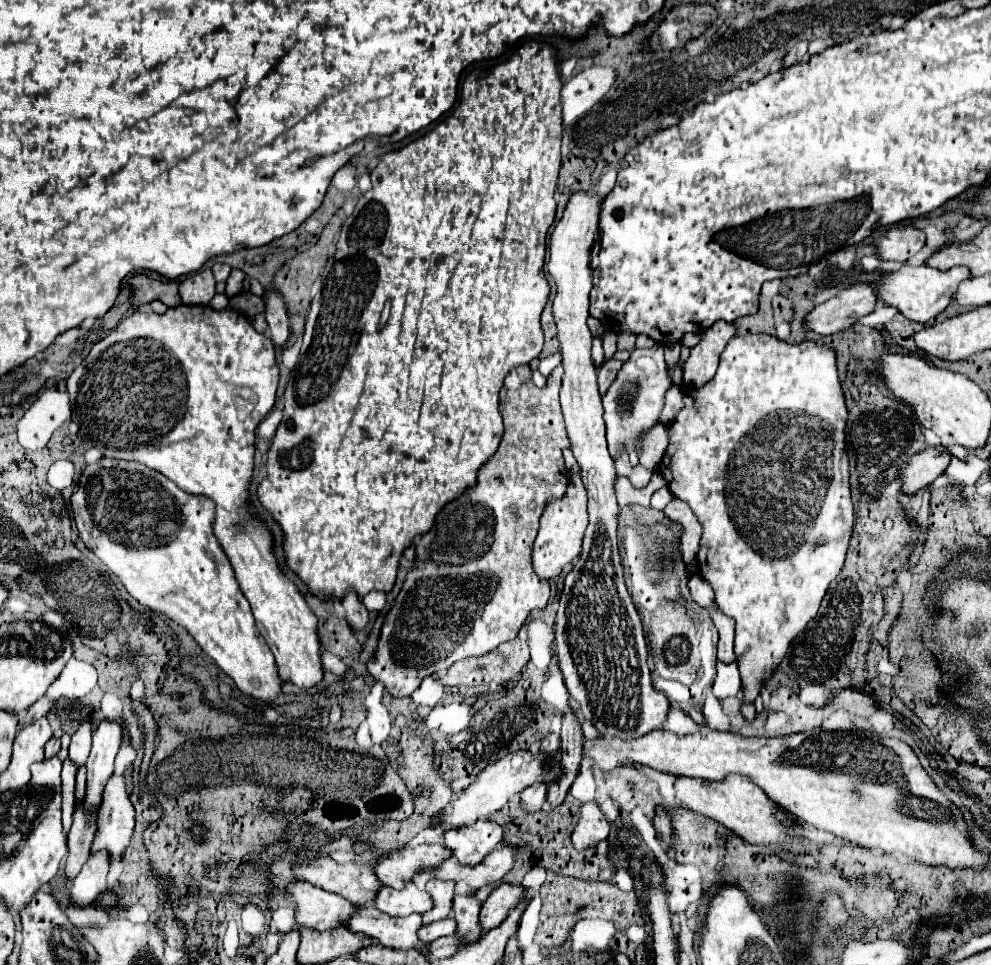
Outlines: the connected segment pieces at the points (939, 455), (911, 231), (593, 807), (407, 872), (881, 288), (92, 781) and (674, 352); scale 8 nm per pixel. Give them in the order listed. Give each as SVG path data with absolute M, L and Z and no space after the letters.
M941 446L919 450L909 460L909 464L899 472L903 480L903 492L917 494L925 486L929 486L935 478L939 478L947 470L951 460L953 460L953 454Z
M891 226L875 244L883 260L905 262L925 246L925 232L915 226Z
M587 802L581 806L581 816L579 822L575 824L575 830L571 834L573 846L579 852L585 852L589 848L595 848L599 842L607 840L611 832L611 826L599 806L595 802Z
M443 838L437 840L435 844L425 844L425 846L417 846L417 848L405 846L399 854L377 864L375 874L385 886L401 890L401 888L405 888L405 884L413 882L415 874L431 872L431 868L437 868L437 864L443 864L451 856L453 856L453 852L449 852L449 848L445 848Z
M923 264L923 266L903 266L901 270L887 272L881 276L879 274L875 274L875 276L849 276L849 278L843 278L841 282L843 284L853 284L857 280L871 282L881 302L885 302L889 306L897 306L899 312L903 316L907 316L909 320L927 322L929 318L935 318L937 314L941 314L951 304L959 284L967 278L971 278L969 268L957 266L957 268L941 272L939 268L929 268L927 264Z
M103 720L95 734L93 734L93 748L87 760L87 788L85 788L85 812L87 816L93 816L101 802L105 784L109 782L109 776L113 776L115 770L115 756L121 746L123 726L119 722Z
M677 342L677 344L667 344L667 346L665 346L665 360L667 360L669 366L675 366L675 364L679 362L681 346L683 346L681 342Z

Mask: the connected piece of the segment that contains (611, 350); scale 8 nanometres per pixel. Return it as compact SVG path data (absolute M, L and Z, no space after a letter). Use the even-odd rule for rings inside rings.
M613 332L605 333L602 336L602 345L604 350L604 356L607 359L613 357L615 352L617 351L617 334Z

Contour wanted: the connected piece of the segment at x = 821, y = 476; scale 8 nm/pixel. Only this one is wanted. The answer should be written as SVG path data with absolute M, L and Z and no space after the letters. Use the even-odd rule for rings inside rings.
M747 334L739 338L731 338L727 348L721 354L721 362L717 374L699 390L685 388L685 408L677 414L669 428L669 446L661 462L661 474L667 480L673 496L685 500L699 524L703 526L701 546L697 554L699 574L711 584L715 592L715 604L731 618L735 618L735 656L741 672L743 688L741 688L741 706L753 704L759 696L765 682L771 678L773 670L787 656L793 638L805 630L809 620L817 616L817 610L827 594L829 584L839 576L845 564L845 554L849 548L849 540L853 534L853 500L849 488L849 458L845 452L845 428L847 428L847 404L843 396L843 388L837 372L837 354L829 346L815 342L787 344L769 334Z

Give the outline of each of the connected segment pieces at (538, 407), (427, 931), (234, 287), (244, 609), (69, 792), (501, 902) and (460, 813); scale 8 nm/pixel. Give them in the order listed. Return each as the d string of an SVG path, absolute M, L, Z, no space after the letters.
M557 366L549 378L547 378L547 386L541 390L537 388L533 382L525 382L521 384L519 390L507 390L505 396L505 404L503 404L503 424L505 424L505 432L503 432L503 440L499 444L499 450L493 454L493 458L489 462L485 462L477 474L477 486L467 490L465 494L461 494L459 498L455 498L453 502L449 502L441 512L439 516L435 518L435 524L433 528L415 540L415 548L417 548L417 560L413 564L413 568L409 570L407 574L407 580L399 592L399 596L395 598L395 604L391 606L387 618L385 618L385 624L381 628L381 638L379 638L379 646L377 646L377 654L375 658L367 664L367 670L369 674L381 682L385 686L385 690L393 696L393 698L399 698L399 696L407 696L407 694L413 694L421 680L429 674L433 674L435 670L447 670L453 662L457 660L463 660L463 658L469 658L469 656L481 656L493 648L497 648L497 644L501 642L507 642L511 638L517 636L519 628L527 622L527 616L531 614L531 610L541 610L547 606L547 600L549 600L549 582L539 578L533 570L531 570L531 546L533 546L533 540L537 536L537 530L539 530L539 516L543 512L543 506L545 502L551 498L551 496L561 496L569 484L569 476L567 476L567 470L565 470L565 464L563 464L563 454L561 450L569 446L569 438L567 438L567 432L565 432L565 422L563 422L563 414L561 414L561 406L559 406L559 390L561 390L561 376L563 376L563 368Z
M445 918L445 920L437 920L433 924L427 924L419 930L419 938L427 944L431 944L433 940L441 938L441 936L449 936L449 934L455 934L457 930L457 922L451 920L451 918Z
M237 268L231 270L231 274L229 274L229 278L227 278L227 288L225 288L225 294L227 294L229 298L235 296L235 294L239 294L239 292L243 290L243 288L241 288L243 278L245 278L245 272L241 272L241 270L237 270Z
M101 458L83 470L79 488L71 496L71 510L85 546L105 562L105 566L123 582L127 592L141 606L165 614L173 622L187 628L201 650L215 660L215 664L235 682L243 694L267 704L275 702L275 698L283 692L283 680L277 672L273 652L257 632L249 602L241 594L233 568L213 534L211 524L215 504L207 500L207 496L183 492L161 472L155 472L137 462Z
M67 758L63 762L63 774L61 774L61 788L63 788L63 828L65 834L69 834L69 828L73 824L73 808L75 808L75 772L77 768Z
M499 884L491 896L483 902L481 908L481 924L485 930L489 928L497 928L497 924L501 924L501 920L505 920L509 908L517 908L517 904L521 904L521 900L529 902L527 896L527 888L521 884Z
M513 752L507 754L505 758L489 764L465 790L457 800L451 800L449 810L441 810L437 816L431 818L433 826L441 826L443 832L447 832L447 828L461 828L465 824L475 824L475 820L479 818L489 818L493 812L501 810L515 794L523 792L527 786L531 786L533 782L547 782L551 784L553 780L557 780L557 776L561 774L559 768L559 756L553 758L553 766L549 772L543 770L545 758L543 754L533 756L531 752Z

